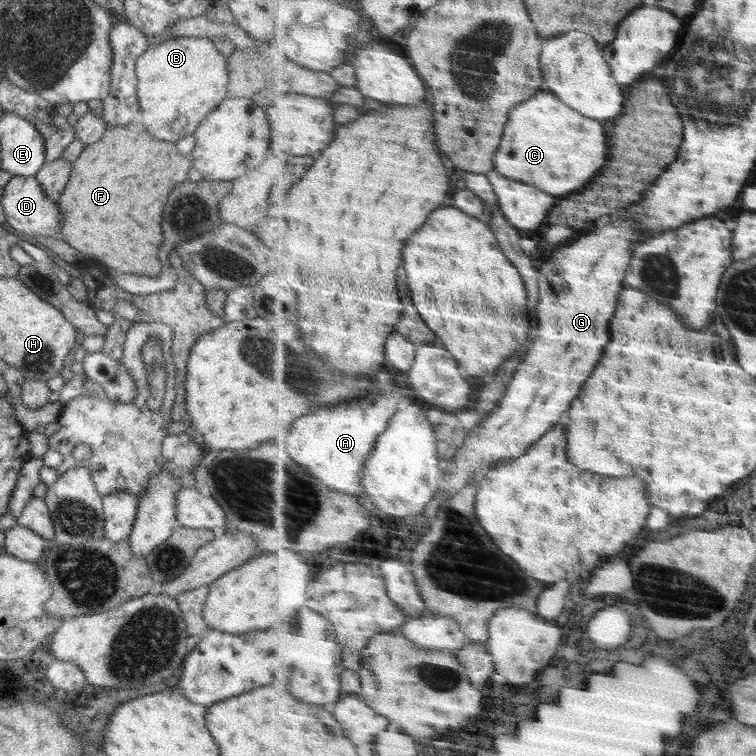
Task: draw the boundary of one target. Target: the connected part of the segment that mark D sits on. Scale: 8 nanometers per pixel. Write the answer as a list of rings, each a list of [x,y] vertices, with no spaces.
[[[13,176],[4,187],[2,195],[3,211],[6,215],[6,226],[13,232],[27,237],[28,235],[52,236],[59,238],[63,216],[56,202],[52,202],[39,185],[35,176]]]

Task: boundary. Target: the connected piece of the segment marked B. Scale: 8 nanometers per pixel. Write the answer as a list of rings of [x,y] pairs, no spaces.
[[[164,37],[161,40],[152,41],[151,46],[144,54],[135,60],[135,73],[137,76],[137,99],[141,110],[143,127],[158,140],[164,142],[176,142],[184,138],[186,134],[192,134],[204,116],[212,112],[220,104],[228,93],[228,66],[227,57],[222,55],[219,47],[208,38],[196,37]]]

